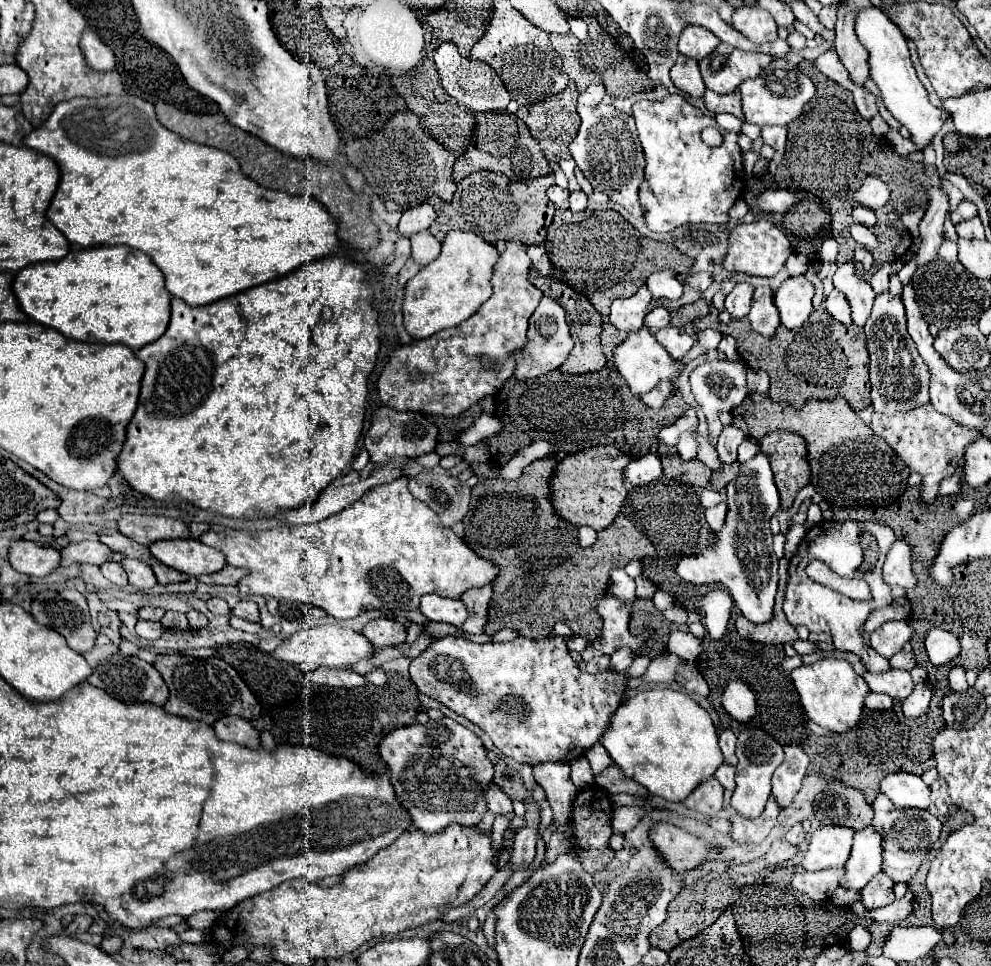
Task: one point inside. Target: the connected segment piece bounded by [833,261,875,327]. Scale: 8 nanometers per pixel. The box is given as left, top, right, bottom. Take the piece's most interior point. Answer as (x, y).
(847, 279)

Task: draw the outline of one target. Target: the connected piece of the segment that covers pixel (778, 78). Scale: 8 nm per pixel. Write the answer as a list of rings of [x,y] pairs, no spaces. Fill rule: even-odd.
[[[775,59],[769,67],[765,67],[765,71],[761,71],[761,75],[755,79],[745,79],[739,85],[739,91],[743,95],[745,121],[759,127],[789,125],[801,115],[805,103],[815,95],[815,83],[803,71],[799,71],[797,65],[791,65],[787,59]]]

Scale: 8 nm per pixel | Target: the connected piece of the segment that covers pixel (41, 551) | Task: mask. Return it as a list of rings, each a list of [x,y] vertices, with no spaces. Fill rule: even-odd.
[[[19,539],[9,545],[7,559],[19,573],[25,573],[29,577],[45,577],[59,567],[61,557],[53,547]]]

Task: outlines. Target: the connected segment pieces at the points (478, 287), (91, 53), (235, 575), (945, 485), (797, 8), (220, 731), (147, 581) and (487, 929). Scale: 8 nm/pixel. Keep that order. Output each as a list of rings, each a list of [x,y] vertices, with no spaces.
[[[453,229],[445,235],[441,253],[435,261],[425,265],[405,287],[403,315],[405,329],[413,339],[427,339],[447,327],[455,327],[469,319],[493,293],[491,277],[499,251],[473,231]]]
[[[85,27],[81,35],[81,51],[89,63],[89,67],[97,71],[107,71],[115,67],[115,55],[113,51],[101,41],[99,33],[93,27]]]
[[[225,565],[223,571],[217,571],[213,575],[203,575],[203,577],[199,577],[199,581],[207,583],[207,585],[237,585],[239,579],[245,577],[245,575],[247,575],[245,569]]]
[[[957,473],[953,477],[941,481],[941,495],[957,495],[959,489],[961,489],[961,485],[959,485],[959,475]]]
[[[789,1],[789,5],[791,5],[791,9],[793,9],[793,13],[795,13],[795,17],[797,17],[797,21],[801,21],[801,23],[805,23],[811,31],[815,31],[815,33],[819,33],[821,37],[825,37],[829,43],[833,43],[833,39],[835,39],[835,35],[833,35],[833,31],[829,31],[829,29],[825,29],[821,23],[819,23],[819,19],[817,19],[817,15],[803,3],[803,1]]]
[[[225,715],[219,721],[215,721],[215,733],[223,741],[235,741],[243,743],[245,747],[259,747],[259,731],[251,725],[251,721],[239,717],[239,715]]]
[[[125,559],[125,563],[121,563],[121,565],[127,571],[129,583],[135,585],[137,589],[147,591],[157,583],[157,579],[155,579],[155,575],[147,563],[143,563],[139,559]]]
[[[493,913],[487,915],[487,921],[483,925],[483,933],[485,933],[485,939],[487,939],[489,947],[495,947],[495,915]]]

